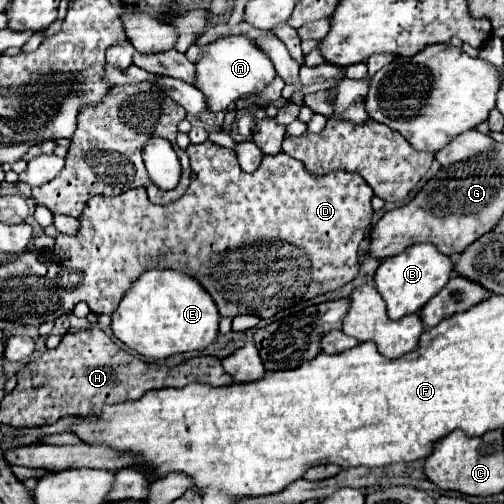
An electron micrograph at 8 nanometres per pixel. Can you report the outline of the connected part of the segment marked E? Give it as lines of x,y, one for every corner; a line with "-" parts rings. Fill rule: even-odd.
171,269
139,275
111,315
113,335
129,349
151,359
205,349
215,341
217,325
219,311
207,291
193,277

